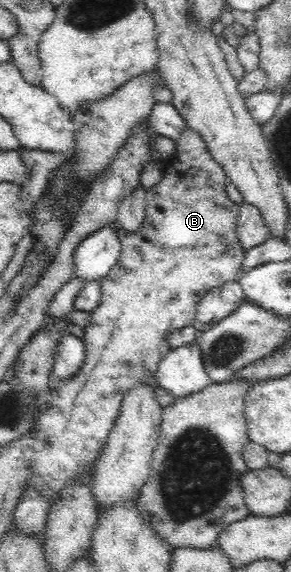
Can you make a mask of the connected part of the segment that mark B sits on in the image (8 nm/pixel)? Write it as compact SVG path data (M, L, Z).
M186 128L174 142L175 158L169 166L165 166L164 179L146 190L145 221L141 230L129 234L121 226L117 228L121 255L107 276L100 279L99 306L90 313L91 320L83 328L85 358L81 368L68 380L53 377L48 382L52 397L48 409L38 420L39 429L33 439L33 458L29 463L31 478L21 486L21 490L26 492L29 486L37 488L51 505L57 502L61 488L69 478L81 474L83 466L99 459L120 412L125 392L138 383L146 382L149 374L156 374L159 362L172 349L167 343L169 334L192 325L197 306L206 292L239 278L246 251L236 234L240 206L232 202L224 190L227 178L218 169L216 160L196 130Z

